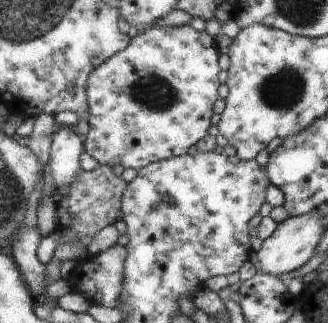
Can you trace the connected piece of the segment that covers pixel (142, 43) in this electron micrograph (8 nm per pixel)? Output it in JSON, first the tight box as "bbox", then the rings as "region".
{"bbox":[86,25,222,171],"region":[[[191,25],[171,26],[171,27],[156,27],[151,31],[144,31],[136,35],[130,46],[125,51],[118,53],[112,57],[104,65],[97,68],[89,80],[89,103],[91,116],[89,124],[91,126],[86,143],[86,151],[91,154],[100,165],[118,166],[122,164],[125,168],[135,168],[137,171],[145,169],[154,163],[164,159],[169,159],[177,156],[184,156],[190,152],[192,146],[196,146],[200,140],[204,140],[210,134],[210,128],[214,124],[214,116],[216,116],[216,102],[220,100],[220,74],[222,74],[222,66],[220,66],[220,50],[218,50],[218,42],[216,37],[208,34],[206,31],[199,32]]]}

